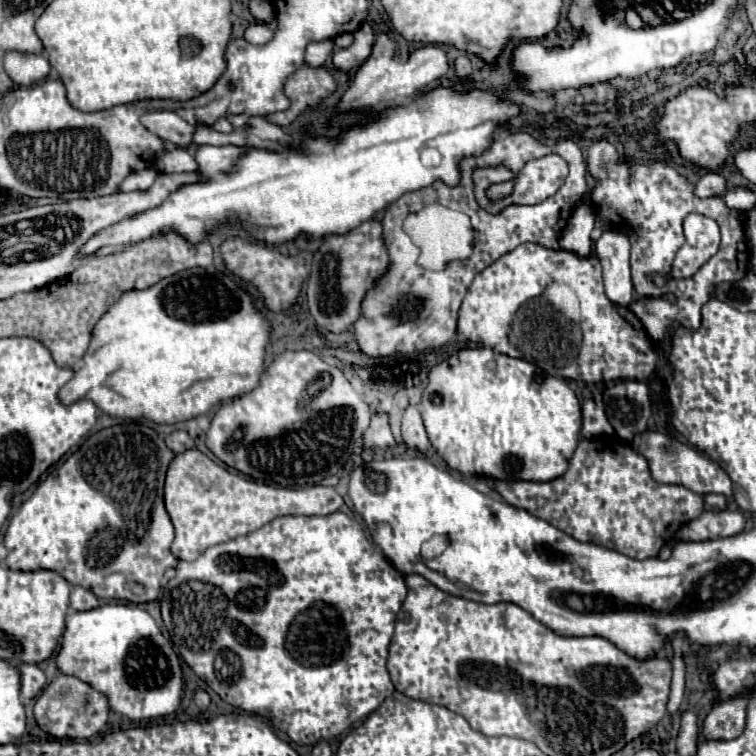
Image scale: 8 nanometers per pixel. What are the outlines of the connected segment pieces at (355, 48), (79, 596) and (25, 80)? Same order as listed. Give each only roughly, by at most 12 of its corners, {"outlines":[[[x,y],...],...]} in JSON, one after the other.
{"outlines":[[[362,24],[352,46],[334,54],[334,66],[350,72],[370,56],[374,30]],[[72,586],[70,608],[84,612],[98,606],[90,590]],[[8,50],[4,70],[14,84],[32,86],[48,76],[40,54]]]}

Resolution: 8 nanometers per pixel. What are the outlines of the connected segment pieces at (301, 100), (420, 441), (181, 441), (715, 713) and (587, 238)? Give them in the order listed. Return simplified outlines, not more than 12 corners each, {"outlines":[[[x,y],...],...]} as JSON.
{"outlines":[[[302,64],[284,82],[292,102],[266,118],[290,126],[304,108],[336,90],[322,66]],[[410,406],[402,418],[402,440],[426,452],[430,440],[420,412]],[[184,430],[166,436],[168,448],[176,454],[194,448],[194,440]],[[746,698],[714,704],[704,720],[708,740],[744,730]],[[579,202],[559,238],[560,248],[591,254],[596,213]]]}

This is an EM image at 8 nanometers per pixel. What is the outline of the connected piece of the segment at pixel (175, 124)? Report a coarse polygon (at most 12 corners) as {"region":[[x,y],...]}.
{"region":[[146,112],[142,126],[174,146],[190,146],[194,126],[174,112]]}

